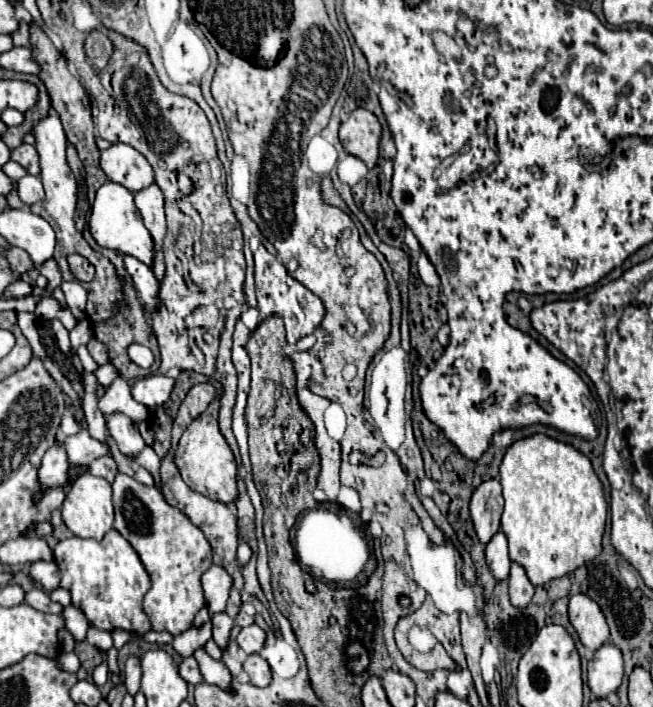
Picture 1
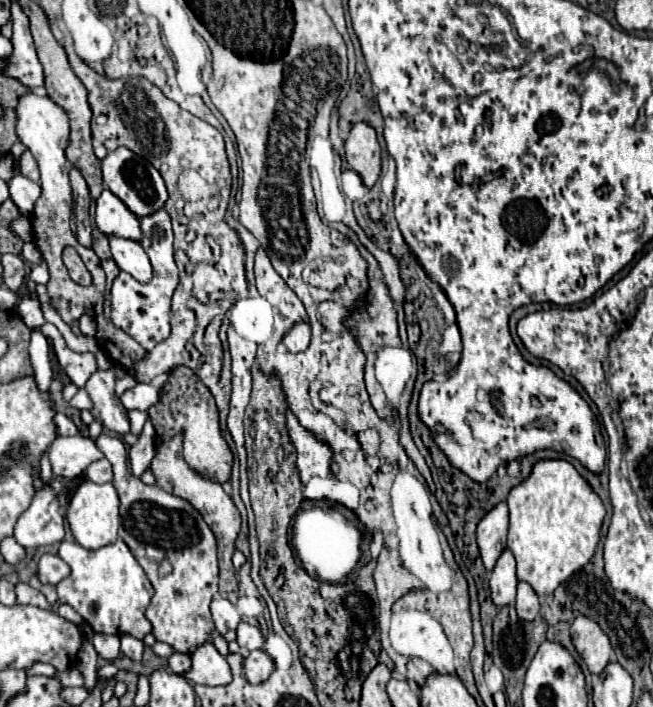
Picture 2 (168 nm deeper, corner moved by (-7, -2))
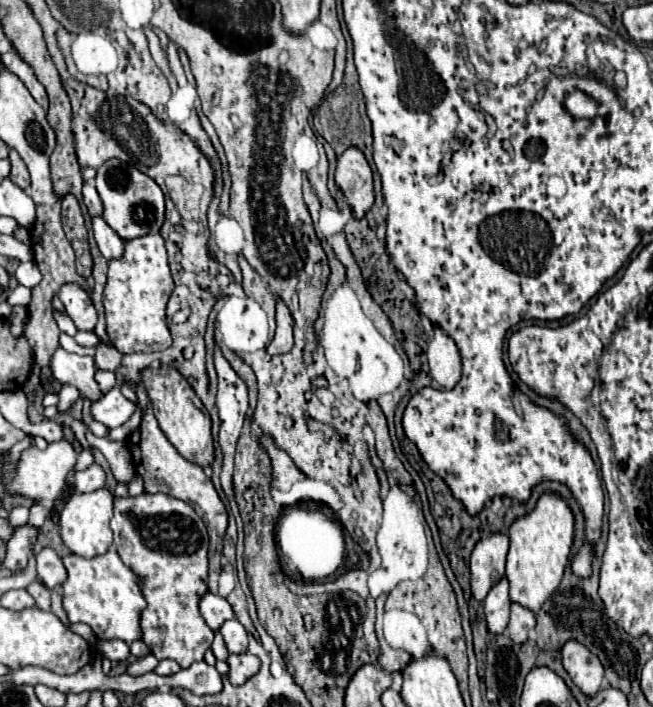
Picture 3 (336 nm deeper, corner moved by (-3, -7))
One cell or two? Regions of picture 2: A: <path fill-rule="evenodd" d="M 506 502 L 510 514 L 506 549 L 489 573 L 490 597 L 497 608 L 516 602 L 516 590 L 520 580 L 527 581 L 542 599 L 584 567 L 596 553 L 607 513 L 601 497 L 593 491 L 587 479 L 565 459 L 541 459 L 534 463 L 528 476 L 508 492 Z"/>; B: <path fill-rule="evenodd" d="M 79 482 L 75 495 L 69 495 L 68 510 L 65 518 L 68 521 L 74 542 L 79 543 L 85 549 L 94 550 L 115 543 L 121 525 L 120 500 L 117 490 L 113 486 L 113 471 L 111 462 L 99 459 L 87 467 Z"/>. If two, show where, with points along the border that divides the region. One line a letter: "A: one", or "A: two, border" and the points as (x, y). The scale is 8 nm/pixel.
A: two, border (506, 548), (512, 552), (515, 559), (515, 573), (520, 579)
B: two, border (84, 478), (97, 483), (111, 482)

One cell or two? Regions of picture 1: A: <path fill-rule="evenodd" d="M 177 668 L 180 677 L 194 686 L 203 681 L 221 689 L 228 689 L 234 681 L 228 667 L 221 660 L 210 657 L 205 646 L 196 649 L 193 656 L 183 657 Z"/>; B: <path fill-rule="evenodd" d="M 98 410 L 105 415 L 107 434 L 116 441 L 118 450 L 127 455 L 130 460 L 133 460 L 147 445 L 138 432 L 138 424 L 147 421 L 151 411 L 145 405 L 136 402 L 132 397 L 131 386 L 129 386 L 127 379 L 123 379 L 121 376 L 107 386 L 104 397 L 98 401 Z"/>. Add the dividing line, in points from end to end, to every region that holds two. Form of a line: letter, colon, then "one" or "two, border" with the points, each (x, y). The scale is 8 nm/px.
A: two, border (193, 655), (198, 668), (203, 680)
B: two, border (105, 415), (110, 412), (119, 411), (137, 424)

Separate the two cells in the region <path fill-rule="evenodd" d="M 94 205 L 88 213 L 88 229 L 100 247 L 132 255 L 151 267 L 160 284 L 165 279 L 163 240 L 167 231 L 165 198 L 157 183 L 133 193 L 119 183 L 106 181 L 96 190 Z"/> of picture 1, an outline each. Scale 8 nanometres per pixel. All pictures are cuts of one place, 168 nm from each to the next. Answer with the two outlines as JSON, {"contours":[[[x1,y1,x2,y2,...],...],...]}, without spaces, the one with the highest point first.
{"contours":[[[107,180,96,190,95,196,94,205,88,213,87,225,96,243,100,247,107,247,122,254,132,255,151,267,154,257,154,241,152,241,152,236,144,226,140,212,134,204,132,192,128,191,126,187,121,187,119,183]],[[152,183,150,187,133,193,133,198,144,226,154,241,154,257,151,269,156,280,162,284,167,269,165,267,165,254,163,253,163,240,167,231,165,198,157,183]]]}

